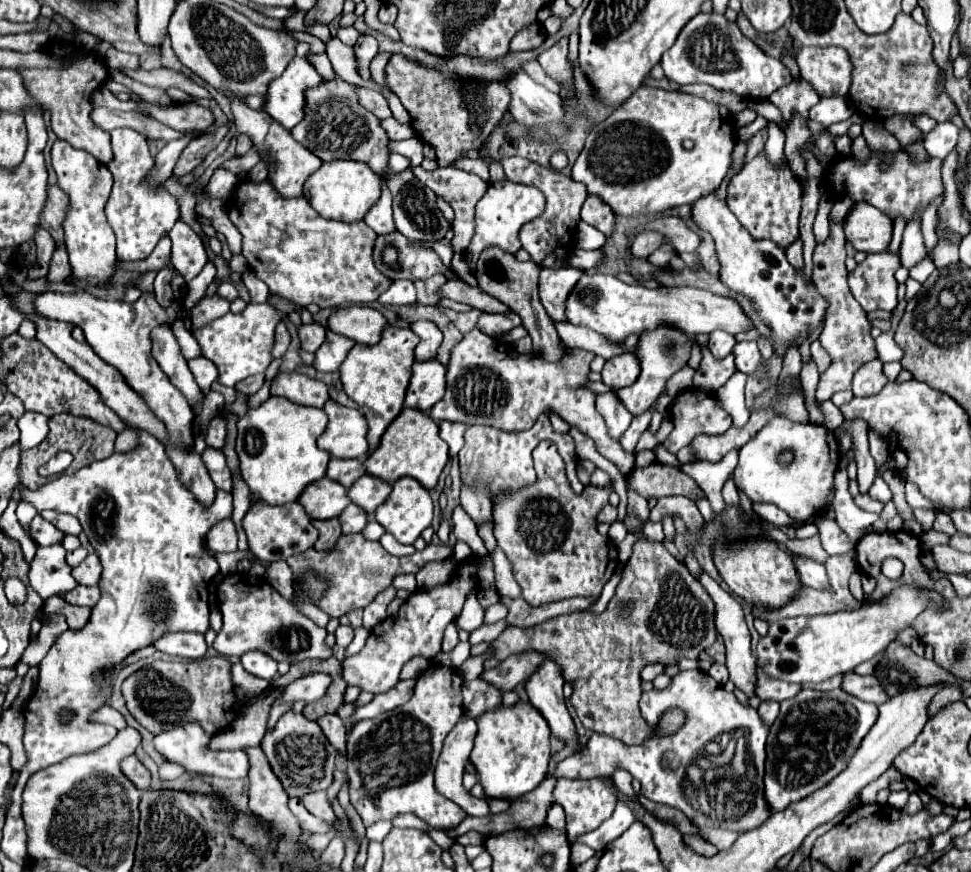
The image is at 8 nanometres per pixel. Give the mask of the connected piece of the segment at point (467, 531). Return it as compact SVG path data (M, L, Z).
M460 505L452 511L452 533L458 541L468 543L476 557L484 557L488 553L480 535L478 535L478 531L476 531L474 521L468 517L468 513Z

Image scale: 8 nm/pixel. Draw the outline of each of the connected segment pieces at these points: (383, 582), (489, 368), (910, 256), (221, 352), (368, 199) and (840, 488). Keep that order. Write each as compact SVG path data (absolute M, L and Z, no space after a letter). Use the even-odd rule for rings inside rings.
M356 533L356 535L342 535L332 551L308 549L306 553L298 553L298 555L290 557L286 563L294 573L292 589L294 589L296 597L304 597L304 599L308 597L308 591L302 587L304 577L308 573L316 573L318 579L324 579L328 583L328 589L322 593L322 597L318 601L314 601L314 605L320 607L330 617L342 617L352 609L366 607L380 591L384 591L392 583L392 579L396 575L418 573L426 563L446 561L452 555L454 555L452 547L428 543L422 551L416 551L410 557L394 557L378 541L366 541L360 533Z
M472 329L452 349L446 373L446 395L428 415L434 421L460 421L464 425L490 425L502 431L526 431L544 413L560 415L568 425L594 439L600 455L616 463L620 473L628 475L634 467L634 455L626 453L620 443L608 437L602 415L596 411L596 393L586 387L590 361L594 355L584 349L570 349L560 361L542 361L516 353L516 347L494 341L486 333Z
M914 219L906 225L902 245L900 245L900 255L902 255L902 265L906 269L912 269L916 263L920 263L928 255L926 247L924 247L922 233L920 233L918 219Z
M268 303L248 304L242 313L229 312L226 317L218 317L200 329L194 329L194 339L198 341L202 355L218 367L222 385L234 387L238 381L266 371L272 361L270 349L274 345L274 327L284 317L284 313L276 311Z
M360 161L322 163L322 169L318 169L318 173L306 179L304 197L326 219L336 219L344 223L362 221L366 211L380 197L380 177L366 163L360 163Z
M846 459L840 461L840 467L834 477L836 485L836 497L834 497L834 511L836 511L836 523L840 529L844 529L854 543L860 541L866 527L870 527L874 521L880 519L878 513L864 513L860 507L854 505L852 495L848 493L848 475L846 475Z

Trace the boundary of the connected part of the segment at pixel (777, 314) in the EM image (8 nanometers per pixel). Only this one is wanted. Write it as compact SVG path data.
M706 195L706 197L698 199L694 203L692 215L694 215L696 225L700 229L708 231L716 241L716 253L718 253L718 261L720 261L720 281L724 283L724 287L730 291L736 291L738 295L744 295L750 301L752 311L758 315L758 319L770 329L774 355L784 357L792 345L802 347L802 343L810 337L810 333L820 327L820 323L828 311L828 301L818 293L818 289L814 289L814 281L808 281L804 277L804 269L792 267L786 259L786 251L778 249L778 245L774 245L774 241L754 241L754 237L750 237L750 233L746 233L746 229L742 229L742 225L738 225L738 219L734 217L734 213L730 213L728 205L718 201L716 195Z

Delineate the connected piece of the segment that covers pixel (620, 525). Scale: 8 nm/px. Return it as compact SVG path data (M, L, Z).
M616 521L610 526L609 538L617 545L625 539L627 533L626 525L622 521Z

